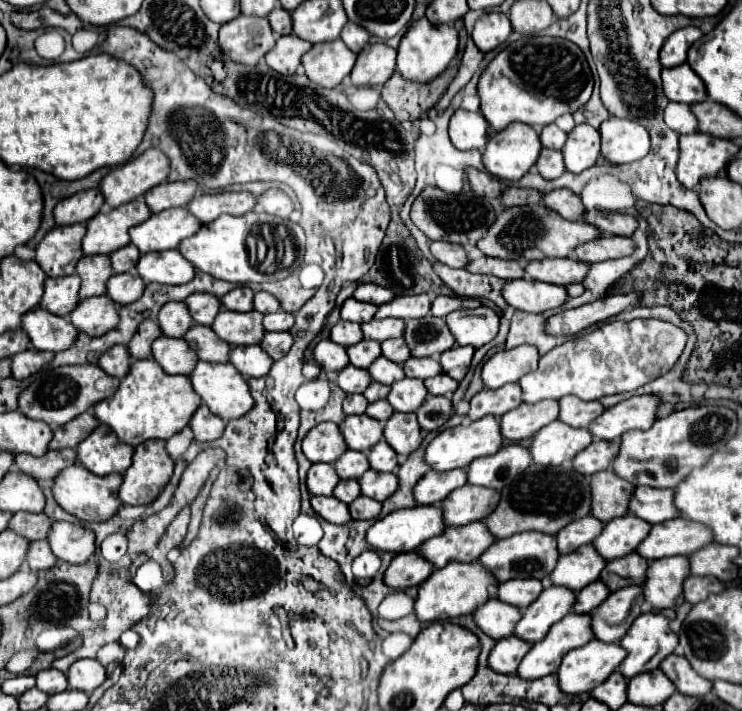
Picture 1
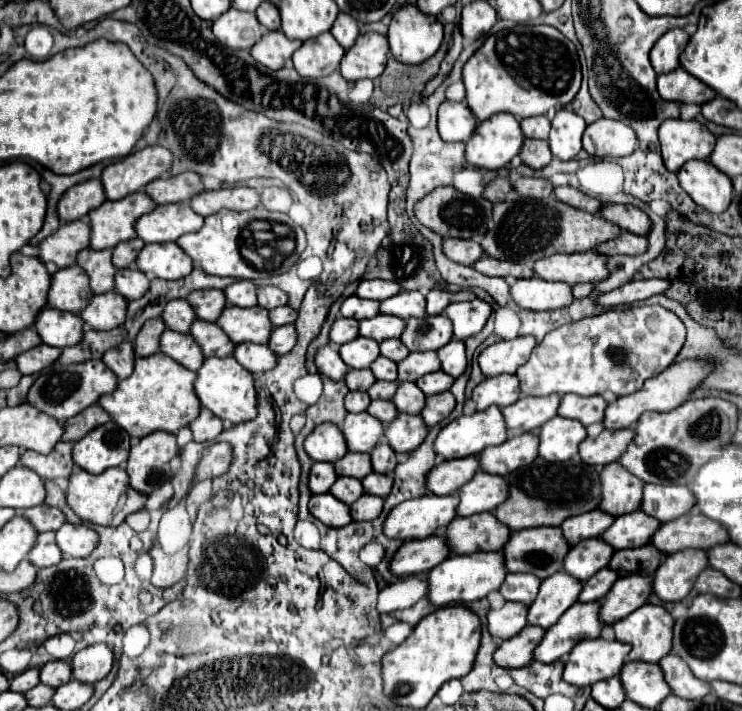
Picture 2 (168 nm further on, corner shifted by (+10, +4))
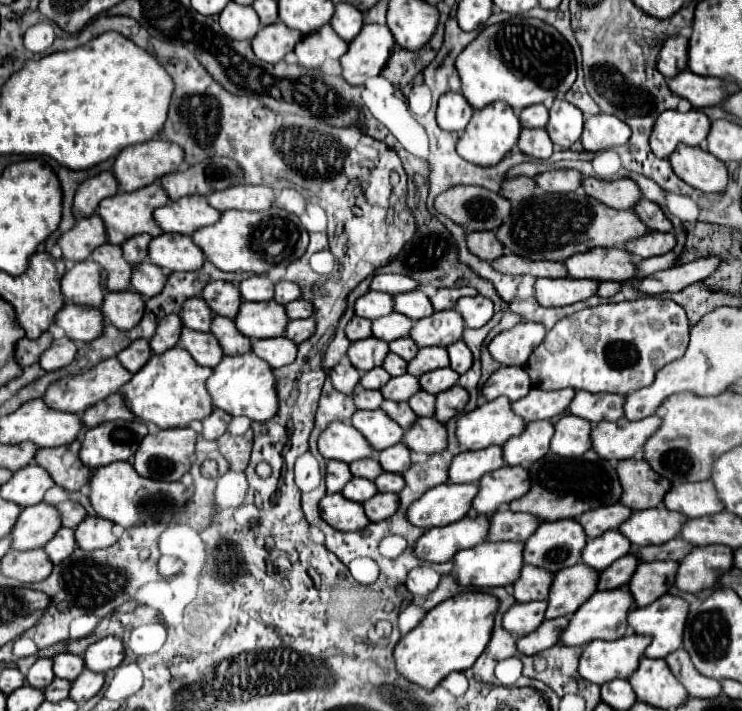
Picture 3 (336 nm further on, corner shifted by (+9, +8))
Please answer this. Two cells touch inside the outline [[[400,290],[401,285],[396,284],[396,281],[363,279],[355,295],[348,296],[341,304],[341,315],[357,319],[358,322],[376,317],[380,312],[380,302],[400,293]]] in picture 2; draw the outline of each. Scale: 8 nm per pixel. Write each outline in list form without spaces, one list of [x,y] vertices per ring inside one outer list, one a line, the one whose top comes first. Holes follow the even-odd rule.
[[[366,280],[359,282],[355,295],[361,299],[371,299],[382,302],[388,297],[392,297],[400,293],[401,285],[396,284],[396,281],[388,280]]]
[[[352,295],[341,304],[340,312],[343,317],[357,319],[360,322],[363,319],[371,319],[379,315],[380,302]]]

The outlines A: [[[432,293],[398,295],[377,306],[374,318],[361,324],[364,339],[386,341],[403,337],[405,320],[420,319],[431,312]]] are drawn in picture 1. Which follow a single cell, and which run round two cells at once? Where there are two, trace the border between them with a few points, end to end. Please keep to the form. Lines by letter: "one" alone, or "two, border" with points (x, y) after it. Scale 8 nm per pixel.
A: two, border (374, 318), (397, 317), (404, 320)

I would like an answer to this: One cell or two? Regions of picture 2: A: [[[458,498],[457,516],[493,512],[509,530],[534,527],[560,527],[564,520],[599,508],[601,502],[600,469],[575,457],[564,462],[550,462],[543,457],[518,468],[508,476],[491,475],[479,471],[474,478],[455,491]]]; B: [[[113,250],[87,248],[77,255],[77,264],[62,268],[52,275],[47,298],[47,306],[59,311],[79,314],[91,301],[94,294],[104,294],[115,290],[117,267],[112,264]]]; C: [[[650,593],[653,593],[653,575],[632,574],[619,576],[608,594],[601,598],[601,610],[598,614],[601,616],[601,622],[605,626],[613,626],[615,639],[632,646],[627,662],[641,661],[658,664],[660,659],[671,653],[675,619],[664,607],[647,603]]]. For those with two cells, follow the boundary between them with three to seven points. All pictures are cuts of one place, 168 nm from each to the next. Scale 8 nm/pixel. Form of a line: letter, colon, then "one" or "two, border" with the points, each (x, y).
A: two, border (506, 477), (505, 479), (508, 484), (507, 497), (492, 511)
B: two, border (76, 264), (87, 275), (89, 287), (94, 293)
C: two, border (646, 603), (620, 618), (612, 625)

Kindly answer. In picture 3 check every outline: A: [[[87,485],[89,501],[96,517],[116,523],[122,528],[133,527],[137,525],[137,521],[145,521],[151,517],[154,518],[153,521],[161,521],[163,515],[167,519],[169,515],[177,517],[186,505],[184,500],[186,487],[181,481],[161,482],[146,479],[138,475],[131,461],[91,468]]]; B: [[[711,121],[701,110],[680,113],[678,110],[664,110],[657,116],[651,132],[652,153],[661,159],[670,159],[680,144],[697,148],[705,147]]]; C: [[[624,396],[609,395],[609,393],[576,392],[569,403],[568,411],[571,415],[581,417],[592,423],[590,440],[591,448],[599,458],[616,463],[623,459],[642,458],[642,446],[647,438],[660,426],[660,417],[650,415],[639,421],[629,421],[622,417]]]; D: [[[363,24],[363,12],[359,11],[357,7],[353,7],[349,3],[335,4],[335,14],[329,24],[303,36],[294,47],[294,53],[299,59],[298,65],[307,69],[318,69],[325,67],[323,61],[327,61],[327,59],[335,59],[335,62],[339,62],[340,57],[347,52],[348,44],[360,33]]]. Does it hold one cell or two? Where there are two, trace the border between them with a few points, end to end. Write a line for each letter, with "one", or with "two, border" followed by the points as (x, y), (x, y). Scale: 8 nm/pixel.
A: one
B: one
C: two, border (621, 417), (615, 420), (600, 420), (592, 424)
D: two, border (327, 24), (337, 34), (347, 44)

